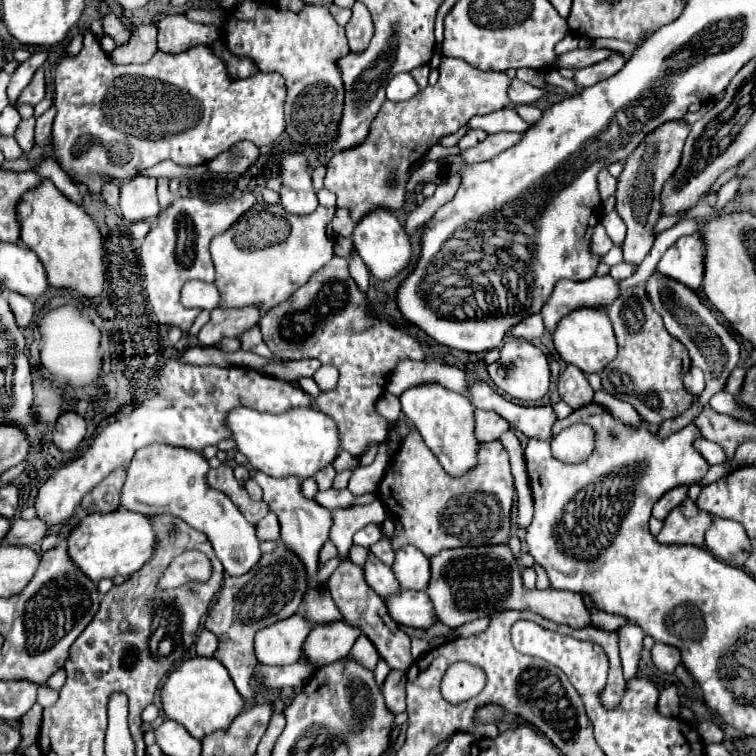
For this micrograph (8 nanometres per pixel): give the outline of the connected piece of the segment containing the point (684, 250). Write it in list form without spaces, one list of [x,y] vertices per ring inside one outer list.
[[[691,234],[679,238],[659,260],[657,272],[671,276],[691,290],[697,290],[703,284],[705,268],[705,242],[701,234]]]

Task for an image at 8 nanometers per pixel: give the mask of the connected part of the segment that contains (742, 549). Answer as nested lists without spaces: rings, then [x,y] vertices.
[[[713,516],[713,524],[707,530],[707,550],[719,560],[743,568],[751,554],[751,540],[739,522]]]

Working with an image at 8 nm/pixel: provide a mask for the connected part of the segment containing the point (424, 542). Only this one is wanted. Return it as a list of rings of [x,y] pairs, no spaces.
[[[417,430],[405,438],[377,488],[377,496],[387,510],[399,512],[401,530],[391,538],[393,550],[413,544],[427,558],[433,558],[447,548],[503,544],[509,540],[509,512],[515,494],[509,454],[501,442],[481,444],[479,450],[477,468],[467,476],[453,478],[439,468],[435,454]]]

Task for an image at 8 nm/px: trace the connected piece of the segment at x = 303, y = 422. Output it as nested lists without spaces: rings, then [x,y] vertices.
[[[239,406],[227,412],[225,426],[233,436],[237,450],[247,456],[249,464],[275,478],[315,476],[317,470],[331,464],[339,452],[335,422],[315,408],[291,408],[283,414],[269,414]]]

